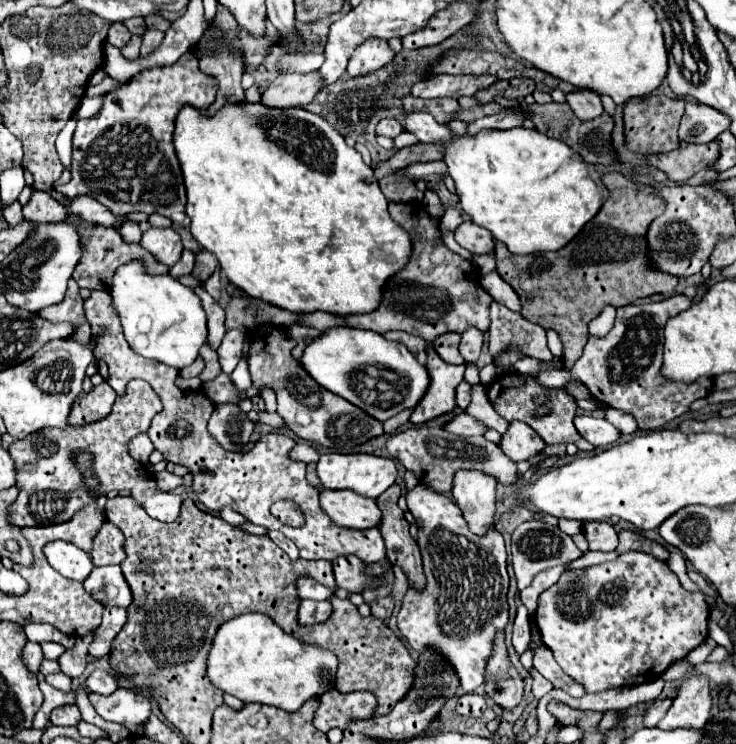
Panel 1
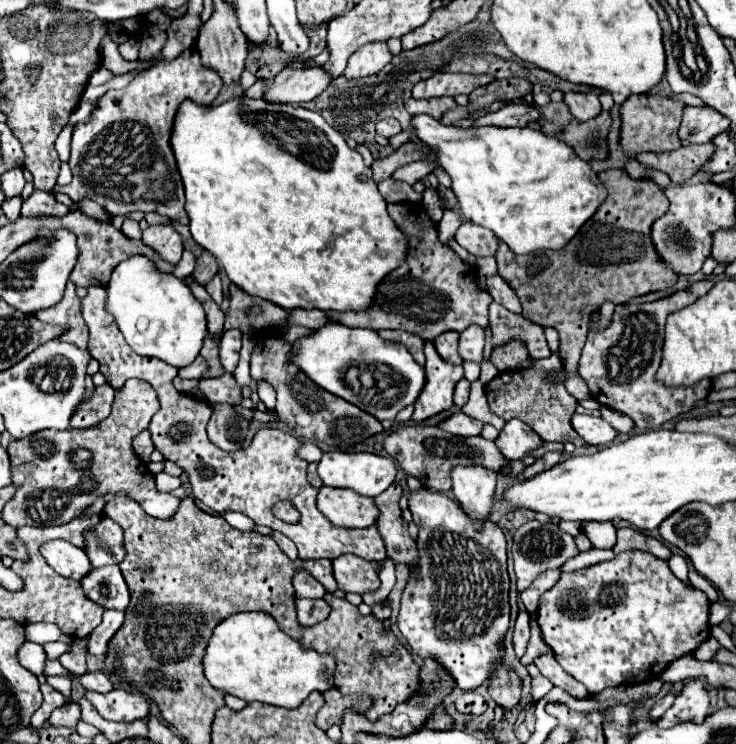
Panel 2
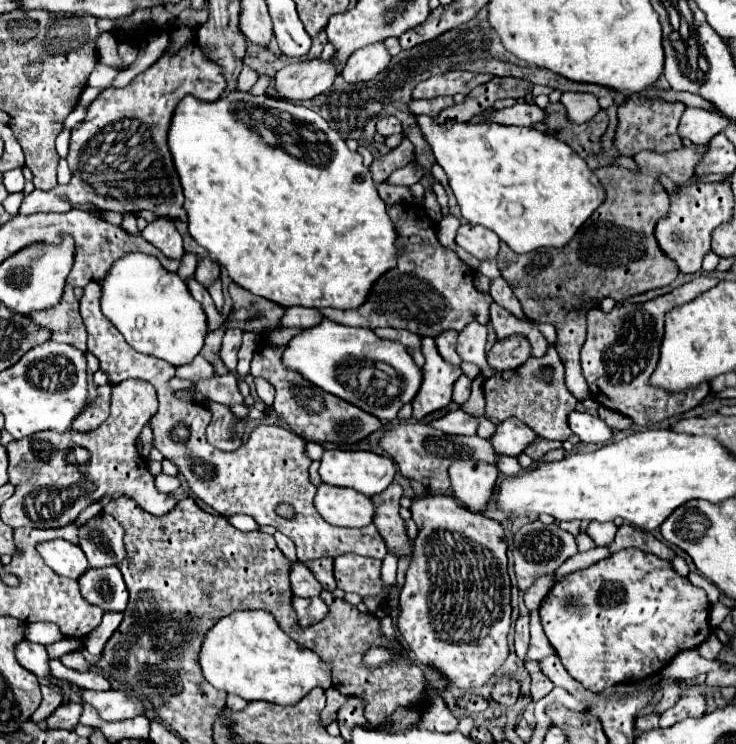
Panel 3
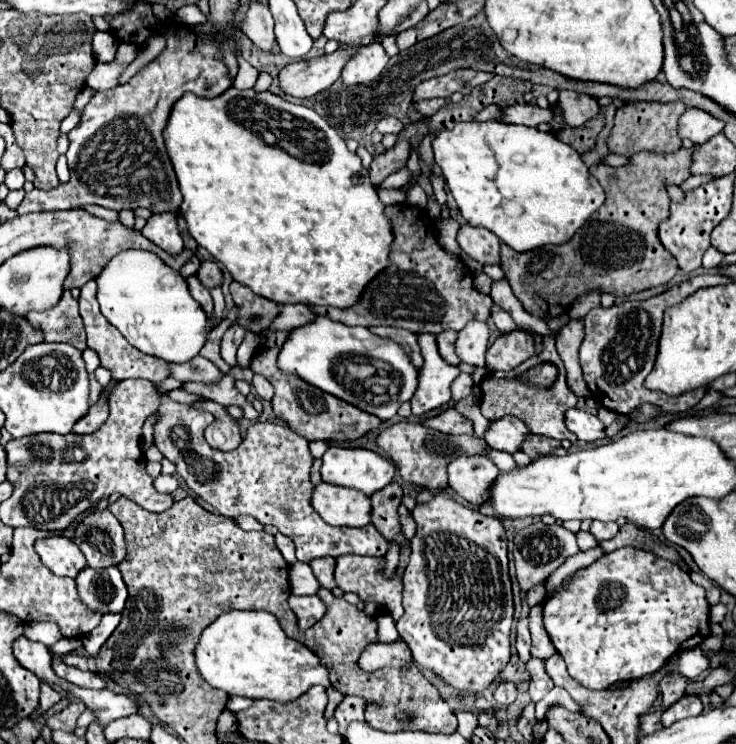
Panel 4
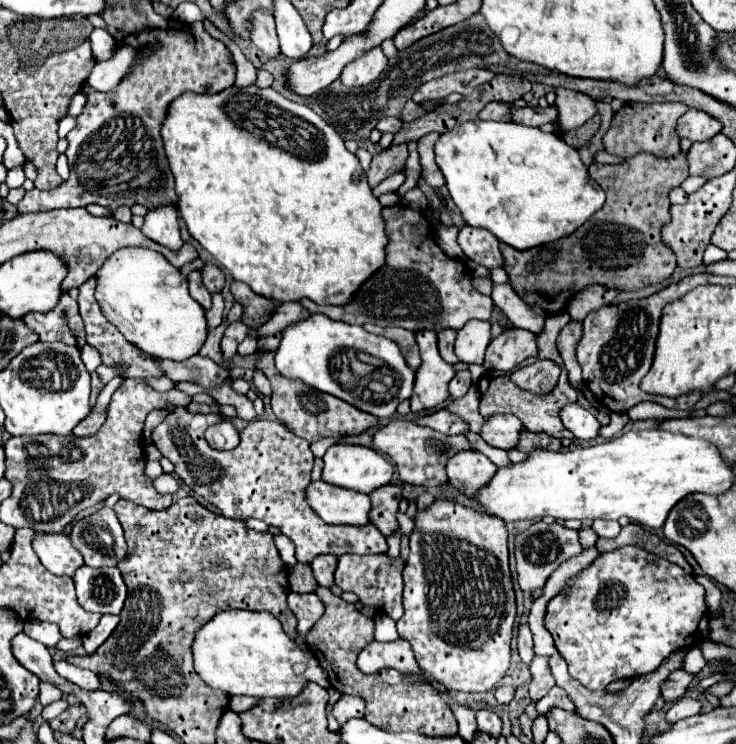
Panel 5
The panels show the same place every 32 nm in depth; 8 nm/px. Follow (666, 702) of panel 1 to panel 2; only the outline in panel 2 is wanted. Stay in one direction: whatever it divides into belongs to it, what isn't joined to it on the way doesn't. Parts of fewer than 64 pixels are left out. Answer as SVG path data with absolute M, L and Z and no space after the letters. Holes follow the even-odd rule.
M670 690L670 692L668 692L664 698L660 698L660 700L654 704L654 708L650 710L650 718L658 720L658 718L660 718L660 716L662 716L662 714L664 714L664 712L666 712L666 710L668 710L672 704L674 704L676 696L678 696L678 694L676 694L674 690Z

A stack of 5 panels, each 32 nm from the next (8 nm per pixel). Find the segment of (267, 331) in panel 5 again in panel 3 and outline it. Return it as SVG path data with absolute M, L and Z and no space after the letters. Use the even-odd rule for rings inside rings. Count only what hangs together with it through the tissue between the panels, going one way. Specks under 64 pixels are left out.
M292 306L284 308L284 316L280 318L280 328L310 328L322 320L320 312L314 308L304 306Z

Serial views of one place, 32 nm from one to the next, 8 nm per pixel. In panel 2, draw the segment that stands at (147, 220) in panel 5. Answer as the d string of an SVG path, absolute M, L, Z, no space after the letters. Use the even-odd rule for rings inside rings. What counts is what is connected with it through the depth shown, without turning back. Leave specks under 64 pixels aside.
M154 224L148 226L142 232L144 244L152 246L154 250L160 252L160 256L172 264L176 264L182 256L182 238L180 234L172 228L172 224Z

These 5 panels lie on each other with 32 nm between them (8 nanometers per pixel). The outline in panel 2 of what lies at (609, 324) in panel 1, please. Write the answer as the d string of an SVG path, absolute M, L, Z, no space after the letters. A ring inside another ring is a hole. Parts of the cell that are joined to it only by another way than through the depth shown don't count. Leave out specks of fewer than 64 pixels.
M605 302L599 310L600 320L598 320L598 322L591 323L590 328L596 328L596 330L602 330L602 328L606 328L612 318L614 309L615 305L612 302Z

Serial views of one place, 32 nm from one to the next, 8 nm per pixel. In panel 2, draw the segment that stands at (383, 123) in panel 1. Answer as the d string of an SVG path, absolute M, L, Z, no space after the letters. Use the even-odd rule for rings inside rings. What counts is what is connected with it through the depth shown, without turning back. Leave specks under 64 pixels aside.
M384 118L384 120L380 120L380 122L376 124L376 132L378 132L380 136L390 138L390 136L402 132L402 128L400 128L400 122L398 122L396 118Z

